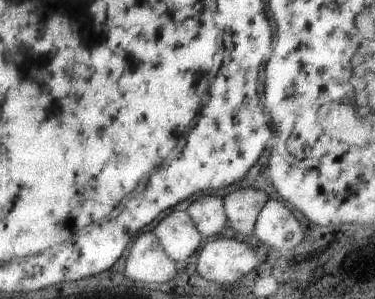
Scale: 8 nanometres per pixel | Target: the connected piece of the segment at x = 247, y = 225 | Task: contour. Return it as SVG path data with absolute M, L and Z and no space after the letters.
M237 189L225 196L225 211L229 217L229 227L241 235L253 235L261 209L267 203L267 195L257 189Z

